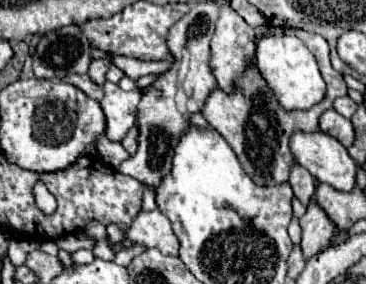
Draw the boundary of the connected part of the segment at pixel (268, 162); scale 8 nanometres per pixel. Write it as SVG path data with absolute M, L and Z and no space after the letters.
M296 30L296 36L308 46L308 50L316 56L316 62L320 66L320 72L326 74L328 80L328 94L322 102L312 106L310 110L294 110L284 112L278 102L274 102L274 94L266 90L266 84L262 82L262 76L258 74L256 66L250 64L250 70L246 70L242 82L238 82L238 90L234 94L222 94L222 90L214 90L210 94L202 114L208 120L210 128L216 130L236 152L244 172L258 184L258 186L278 186L288 182L290 170L292 170L292 150L290 150L290 136L294 132L316 132L318 130L318 118L324 110L328 110L336 96L346 94L346 84L342 80L342 74L336 72L330 66L328 58L328 42L320 34Z

